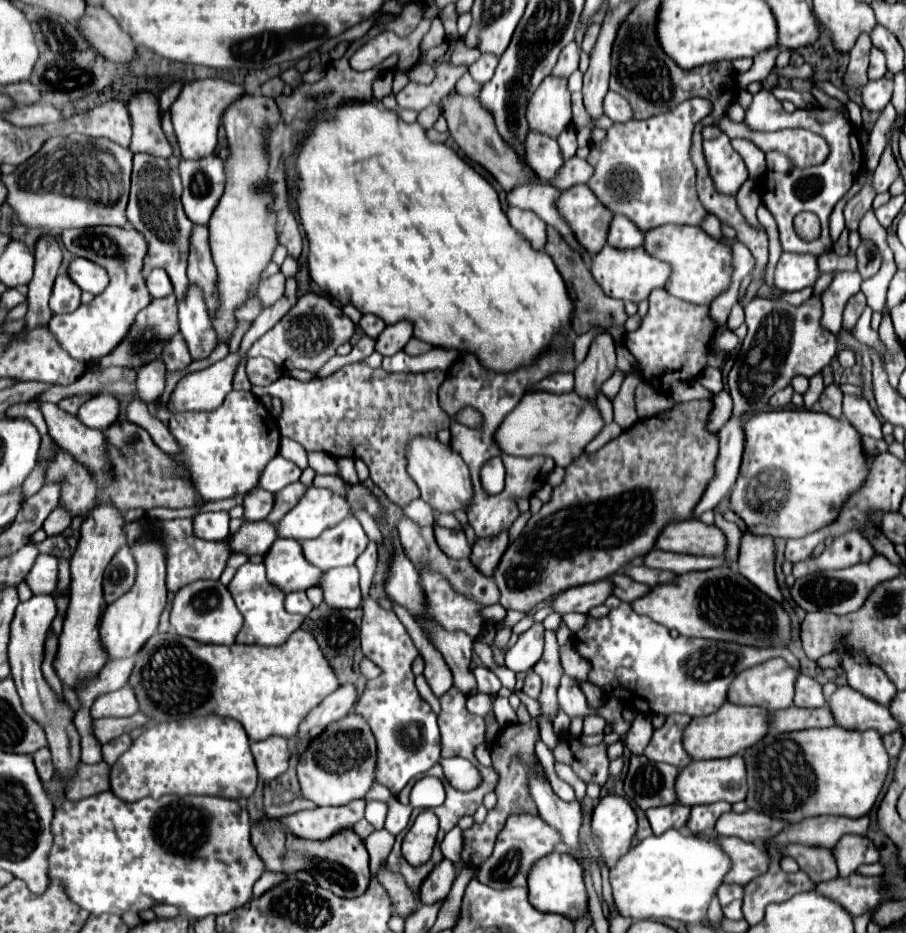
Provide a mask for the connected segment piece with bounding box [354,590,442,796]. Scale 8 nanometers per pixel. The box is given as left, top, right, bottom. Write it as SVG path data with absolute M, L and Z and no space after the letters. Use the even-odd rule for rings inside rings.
M362 590L362 600L364 600L362 602L364 628L360 634L362 652L366 658L376 662L376 666L382 670L382 676L366 684L366 690L362 692L354 710L366 718L378 742L378 782L384 784L394 796L398 796L400 790L414 776L420 776L428 772L434 764L442 762L440 730L438 730L436 714L432 712L430 704L422 700L422 696L414 686L412 662L418 656L418 650L412 638L408 636L406 628L402 626L402 622L396 618L394 612L382 612L382 608L376 606L368 590ZM412 726L418 734L412 732Z

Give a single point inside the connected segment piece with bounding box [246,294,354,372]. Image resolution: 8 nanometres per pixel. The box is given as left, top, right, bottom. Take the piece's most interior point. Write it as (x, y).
(309, 334)

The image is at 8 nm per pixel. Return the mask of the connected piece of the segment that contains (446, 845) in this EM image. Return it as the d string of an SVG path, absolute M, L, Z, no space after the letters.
M456 826L456 828L452 828L446 836L444 836L444 840L442 840L442 844L440 844L440 850L442 850L442 854L444 854L444 858L448 858L448 860L452 860L454 864L458 864L458 860L460 860L460 848L462 846L462 830Z

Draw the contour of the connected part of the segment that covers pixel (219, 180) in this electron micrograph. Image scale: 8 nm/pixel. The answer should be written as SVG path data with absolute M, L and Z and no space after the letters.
M206 156L200 160L182 160L180 162L180 178L182 178L182 204L186 210L186 216L194 224L206 224L212 216L212 210L216 208L216 202L220 202L226 186L226 162L220 156Z

